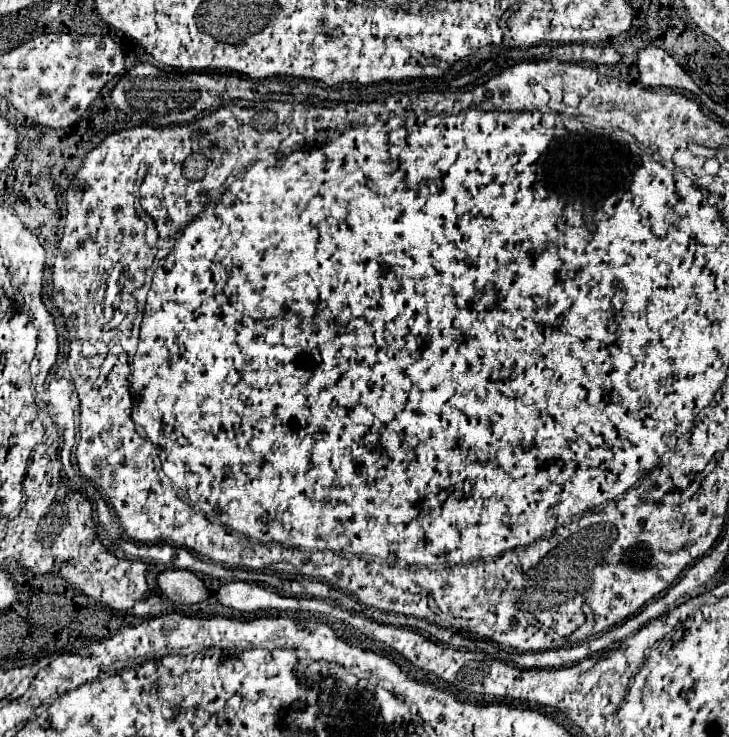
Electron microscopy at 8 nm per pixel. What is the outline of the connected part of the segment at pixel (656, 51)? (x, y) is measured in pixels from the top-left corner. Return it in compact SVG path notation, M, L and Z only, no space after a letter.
M644 48L638 52L638 72L640 82L644 86L670 86L670 88L684 88L694 92L702 104L712 104L712 98L704 94L694 80L662 50L662 48Z

